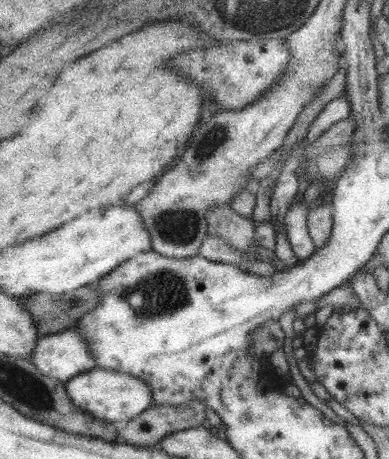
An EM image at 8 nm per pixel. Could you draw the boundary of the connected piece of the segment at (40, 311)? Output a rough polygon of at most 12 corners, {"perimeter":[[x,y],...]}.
{"perimeter":[[94,286],[22,298],[38,335],[72,328],[97,305]]}

